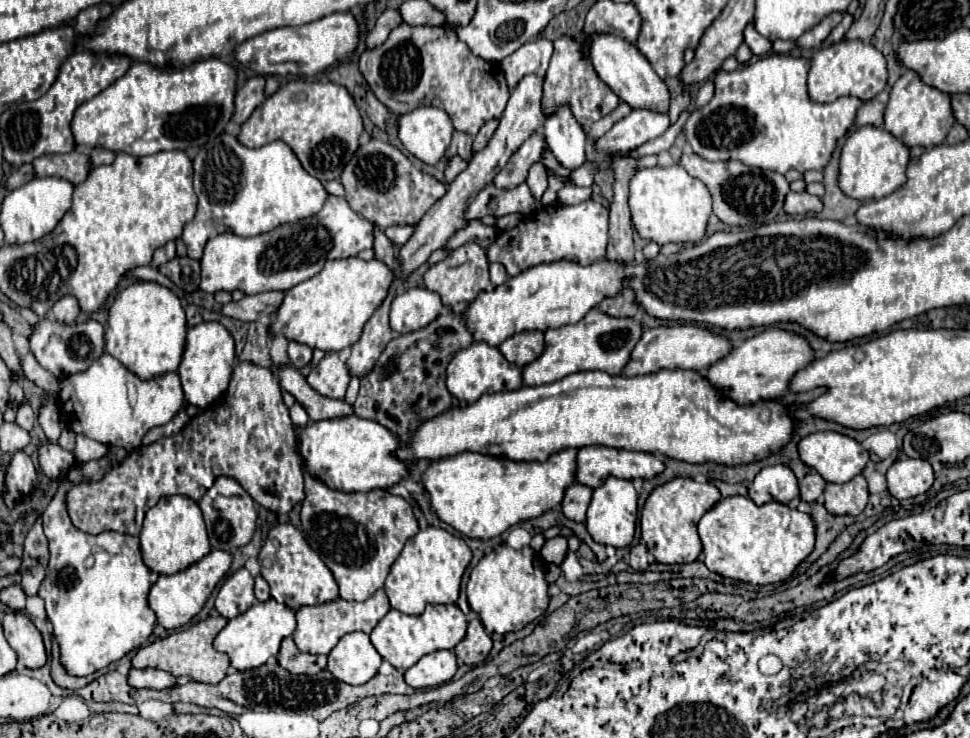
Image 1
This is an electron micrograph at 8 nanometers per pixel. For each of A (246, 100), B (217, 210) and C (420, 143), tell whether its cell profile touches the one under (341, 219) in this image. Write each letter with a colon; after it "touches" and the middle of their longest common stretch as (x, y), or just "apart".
A: apart
B: touches (261, 233)
C: apart

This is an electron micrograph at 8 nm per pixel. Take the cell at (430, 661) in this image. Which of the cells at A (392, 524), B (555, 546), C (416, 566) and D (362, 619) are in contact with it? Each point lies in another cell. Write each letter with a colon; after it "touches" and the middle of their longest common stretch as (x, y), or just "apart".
A: apart
B: apart
C: apart
D: apart

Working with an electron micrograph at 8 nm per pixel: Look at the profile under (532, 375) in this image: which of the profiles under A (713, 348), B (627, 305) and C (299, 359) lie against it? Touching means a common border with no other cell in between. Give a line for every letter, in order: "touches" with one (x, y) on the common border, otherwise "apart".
A: touches (631, 351)
B: touches (612, 315)
C: apart

